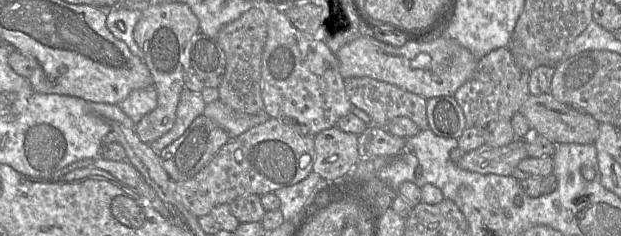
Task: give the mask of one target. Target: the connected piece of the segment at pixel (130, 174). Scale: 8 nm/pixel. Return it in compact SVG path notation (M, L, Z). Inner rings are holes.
M98 158L82 159L63 168L64 174L81 168L96 167L109 172L119 181L127 184L130 187L136 188L141 180L140 172L128 161L110 161Z

